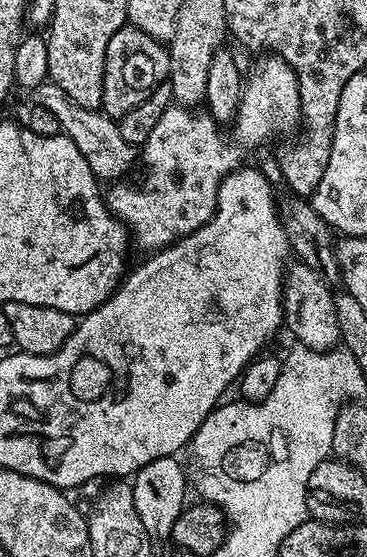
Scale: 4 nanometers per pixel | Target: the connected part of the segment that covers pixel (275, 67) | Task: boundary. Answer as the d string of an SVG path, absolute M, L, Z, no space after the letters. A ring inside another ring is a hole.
M266 55L251 73L247 72L238 104L238 116L232 122L234 137L246 149L254 149L273 137L282 137L299 128L302 115L298 80L290 64L273 55Z

